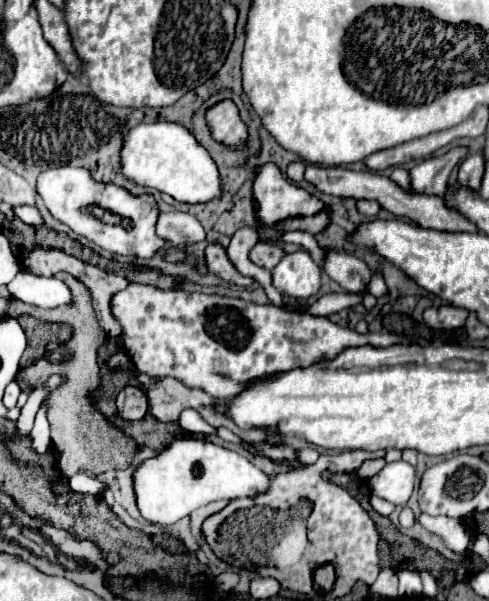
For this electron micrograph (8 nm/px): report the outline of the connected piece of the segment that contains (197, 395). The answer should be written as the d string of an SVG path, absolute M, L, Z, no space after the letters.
M116 350L116 352L108 358L108 368L110 368L110 370L116 370L116 368L120 368L120 366L128 366L128 370L132 370L132 372L136 374L138 382L140 382L140 384L144 386L144 390L146 390L146 396L148 396L148 402L150 402L150 412L152 412L152 416L158 418L160 422L166 422L166 420L168 420L168 422L178 422L182 410L194 408L194 410L200 412L200 416L202 416L210 426L214 426L214 428L220 428L220 426L230 428L234 434L238 434L238 436L240 436L242 440L246 440L246 442L262 442L264 436L266 436L264 430L242 430L242 428L238 428L232 420L228 420L228 416L224 416L224 406L222 406L222 402L218 402L216 398L210 398L204 390L200 390L200 388L190 388L190 386L182 384L180 380L176 380L176 378L172 378L172 376L158 376L158 378L154 378L154 376L148 376L148 374L144 374L144 372L138 372L136 366L132 364L130 356L128 356L124 350Z

